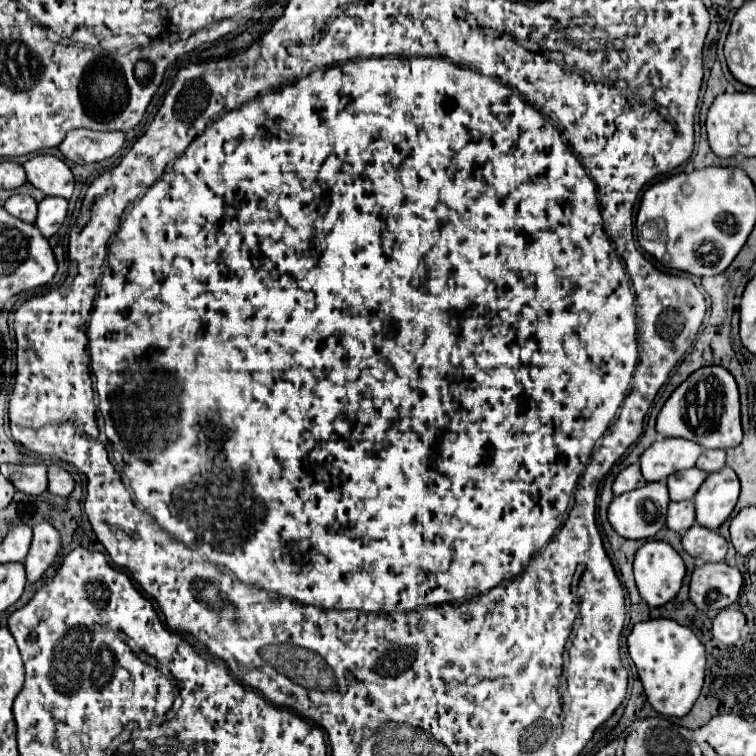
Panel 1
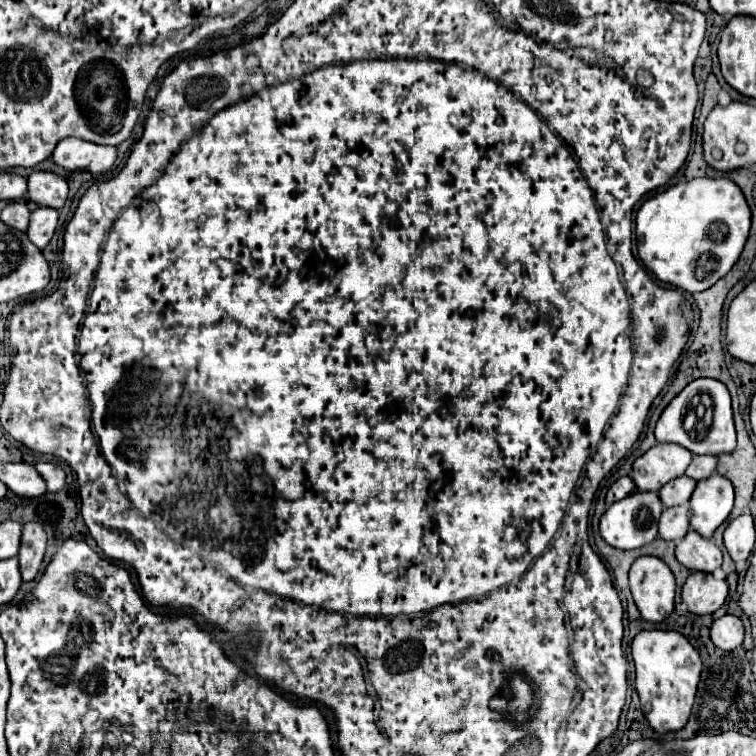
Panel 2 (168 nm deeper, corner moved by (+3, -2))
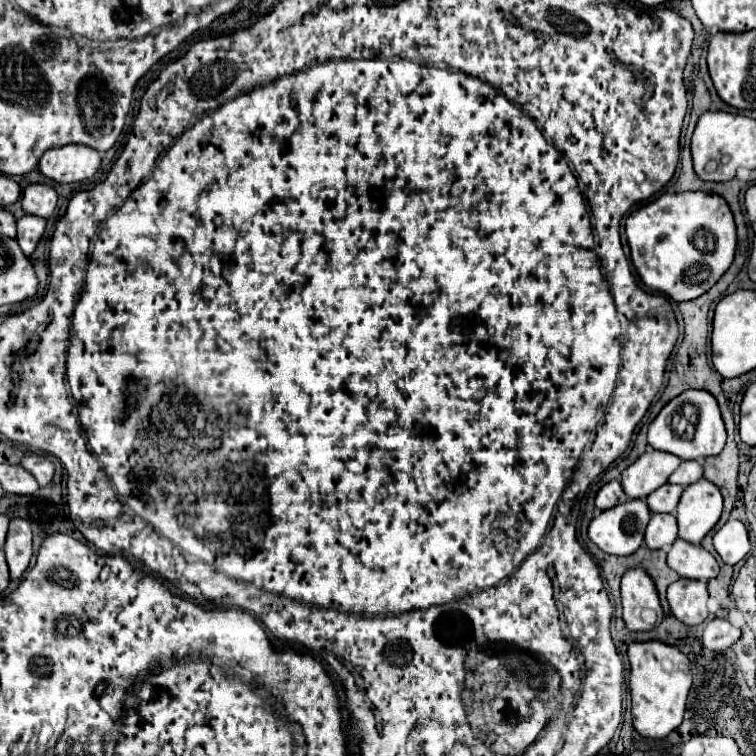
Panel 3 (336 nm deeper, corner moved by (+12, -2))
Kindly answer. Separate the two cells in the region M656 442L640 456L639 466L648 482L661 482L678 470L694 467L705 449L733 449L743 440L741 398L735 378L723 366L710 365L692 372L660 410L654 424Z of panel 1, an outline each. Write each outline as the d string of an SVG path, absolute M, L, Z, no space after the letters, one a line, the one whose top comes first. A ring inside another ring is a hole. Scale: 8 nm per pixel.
M710 365L692 372L660 410L654 424L658 437L685 438L704 449L733 449L743 440L741 398L735 378L723 366Z
M656 437L656 442L640 456L639 466L648 482L661 482L678 470L694 467L705 449L685 438Z

